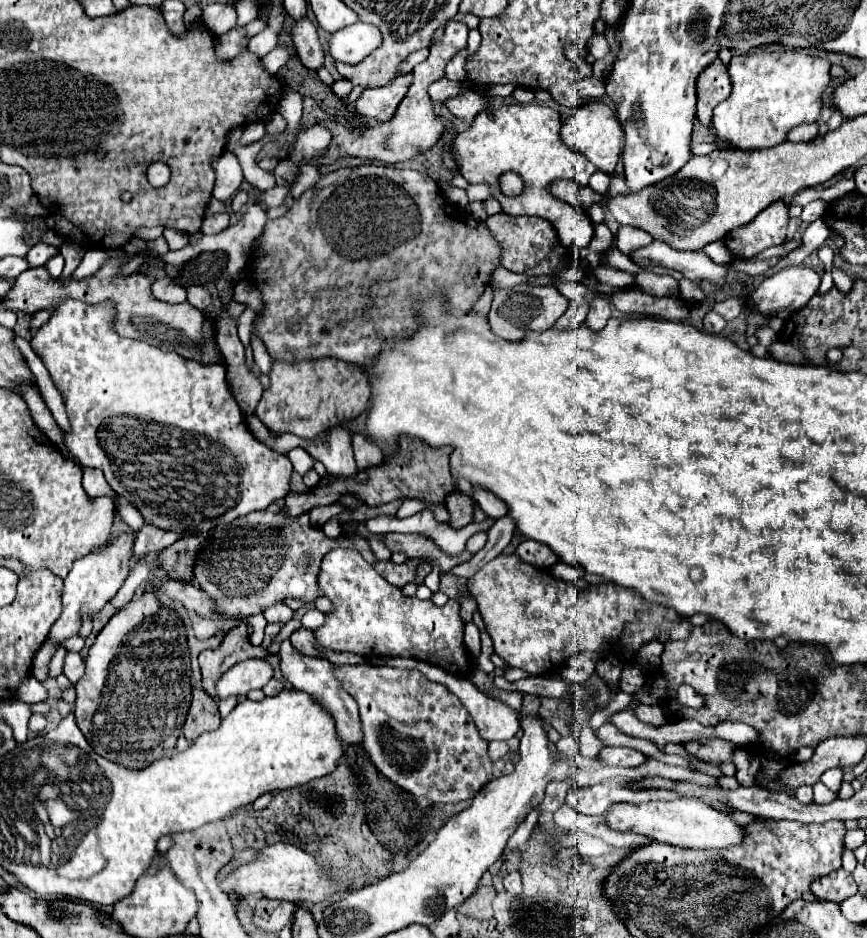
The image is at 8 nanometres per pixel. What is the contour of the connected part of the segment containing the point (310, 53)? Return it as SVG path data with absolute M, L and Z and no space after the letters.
M309 19L295 21L293 43L295 43L295 49L297 49L299 61L307 69L319 71L323 67L323 49L321 49L321 43L319 43L319 37L317 37L317 29Z

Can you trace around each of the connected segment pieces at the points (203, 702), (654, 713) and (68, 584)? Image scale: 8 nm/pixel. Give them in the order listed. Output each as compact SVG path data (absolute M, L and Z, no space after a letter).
M193 689L191 709L183 727L183 735L189 743L193 743L201 733L213 731L221 725L221 717L217 711L217 703L203 689Z
M639 705L635 709L635 713L643 723L651 723L655 727L661 727L667 723L667 717L665 717L665 711L661 705Z
M123 533L119 537L115 537L111 541L109 547L85 555L83 559L75 561L71 573L65 577L65 587L63 587L63 613L61 617L55 621L55 625L51 627L49 633L49 641L53 643L61 643L63 639L75 635L81 627L81 617L79 617L79 609L87 607L91 611L91 615L95 615L123 585L123 581L129 575L129 561L133 559L133 545L135 545L135 537L129 533Z

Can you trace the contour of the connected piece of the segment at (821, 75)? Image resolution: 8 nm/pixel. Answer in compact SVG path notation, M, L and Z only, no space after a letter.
M757 47L749 55L735 55L729 63L733 91L713 113L715 137L733 149L765 149L787 139L787 133L801 123L815 123L821 115L821 97L831 83L831 63L805 51Z

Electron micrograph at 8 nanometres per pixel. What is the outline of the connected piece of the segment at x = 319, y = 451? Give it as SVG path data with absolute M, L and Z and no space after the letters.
M345 427L329 429L329 433L323 433L313 441L301 441L301 437L293 435L281 435L281 439L291 441L293 447L305 449L309 455L321 461L333 477L351 477L353 473L357 473L351 433Z

